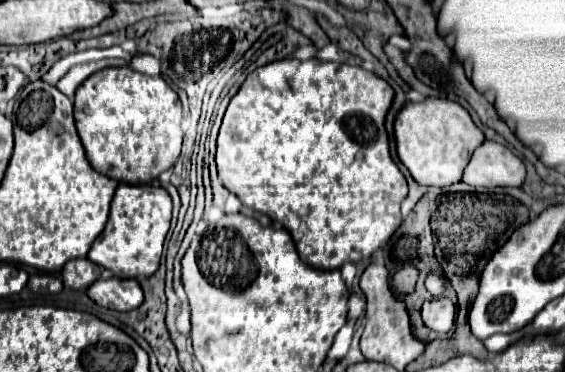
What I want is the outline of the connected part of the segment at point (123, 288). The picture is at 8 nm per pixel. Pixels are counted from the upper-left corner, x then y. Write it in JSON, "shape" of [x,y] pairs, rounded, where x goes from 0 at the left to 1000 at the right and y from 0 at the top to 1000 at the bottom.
{"shape":[[[173,750],[156,772],[152,788],[177,825],[202,836],[234,836],[244,831],[255,809],[251,777],[241,750]]]}

